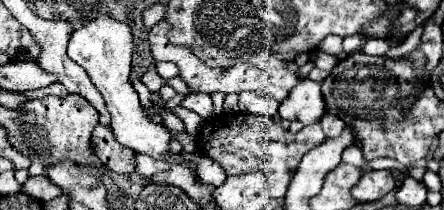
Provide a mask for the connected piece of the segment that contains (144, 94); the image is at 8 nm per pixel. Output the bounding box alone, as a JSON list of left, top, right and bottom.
[132,79,166,116]

